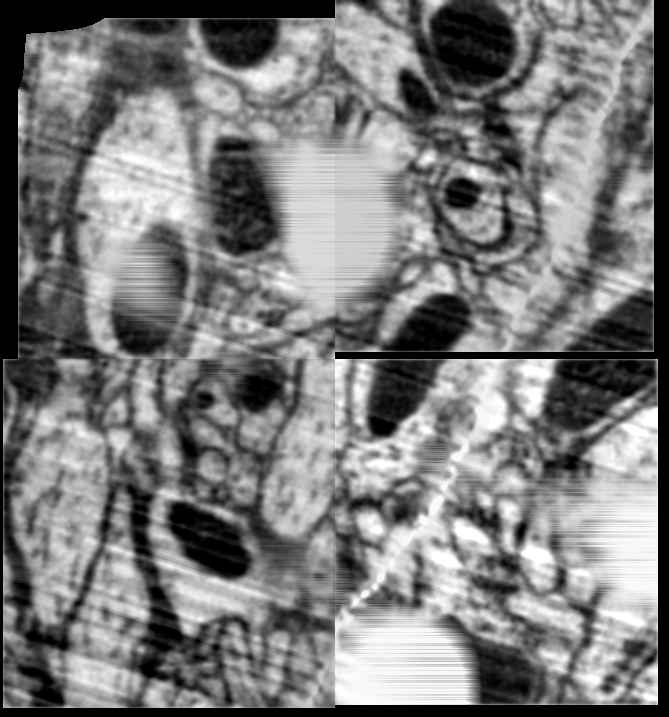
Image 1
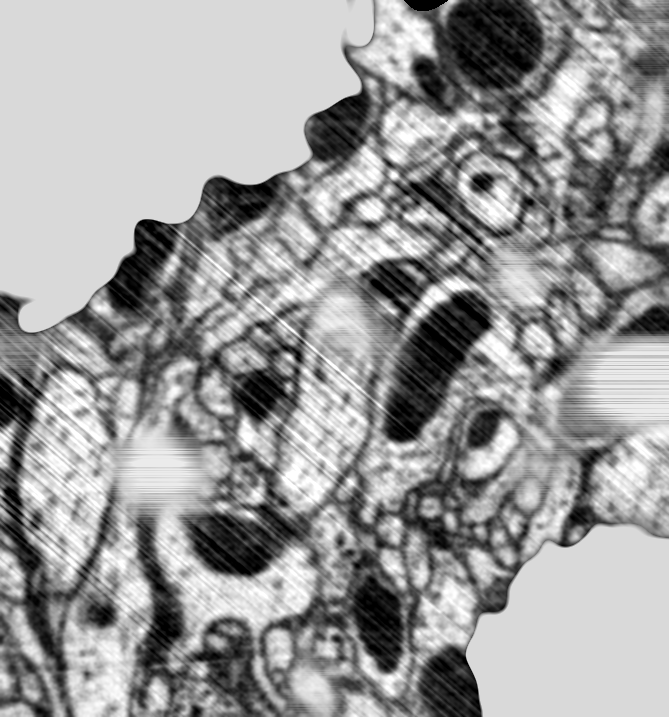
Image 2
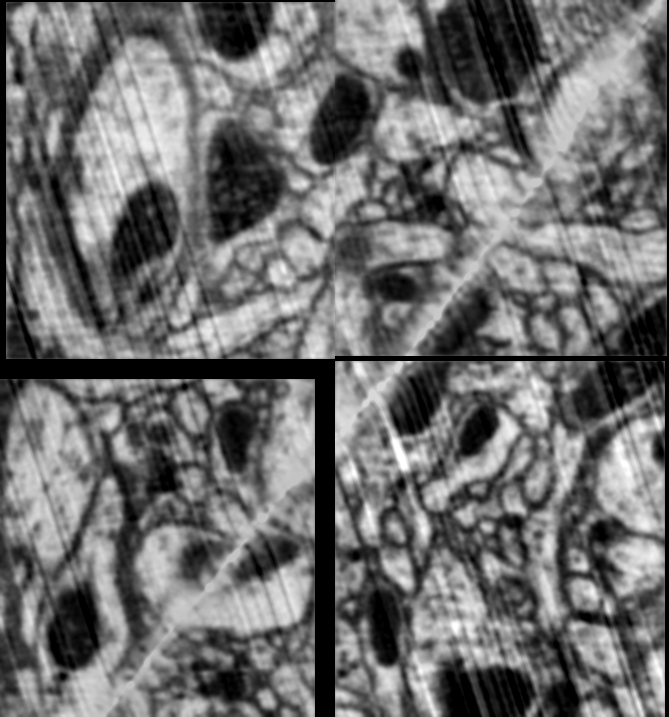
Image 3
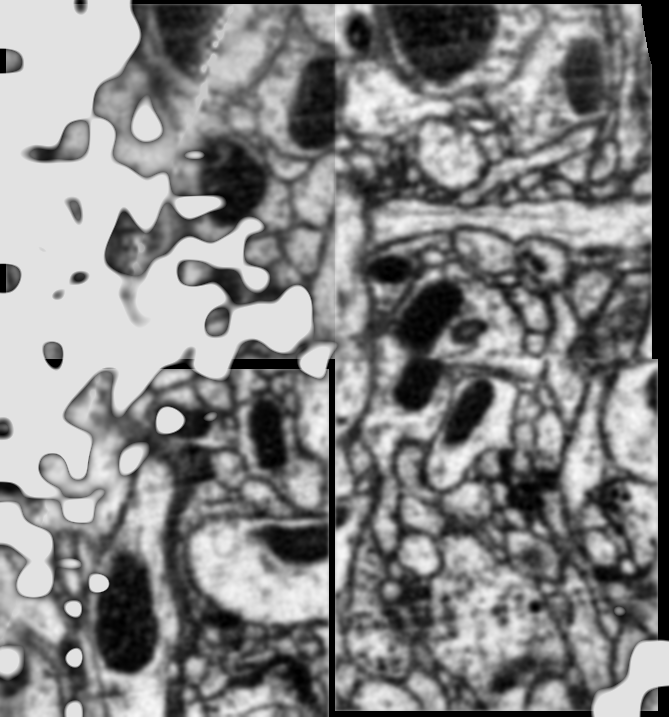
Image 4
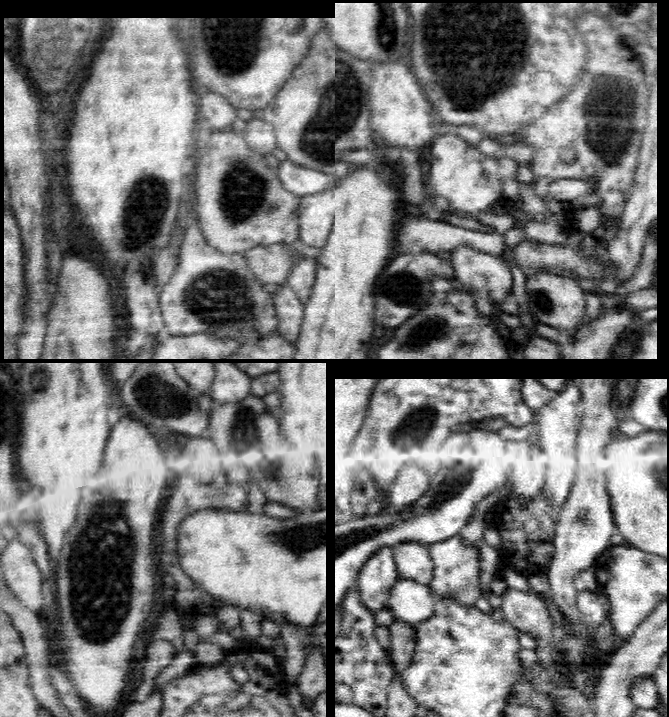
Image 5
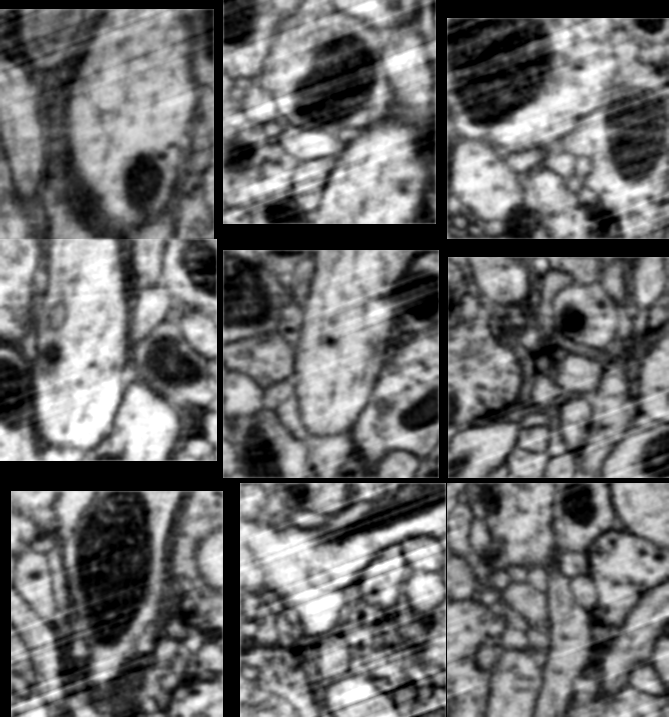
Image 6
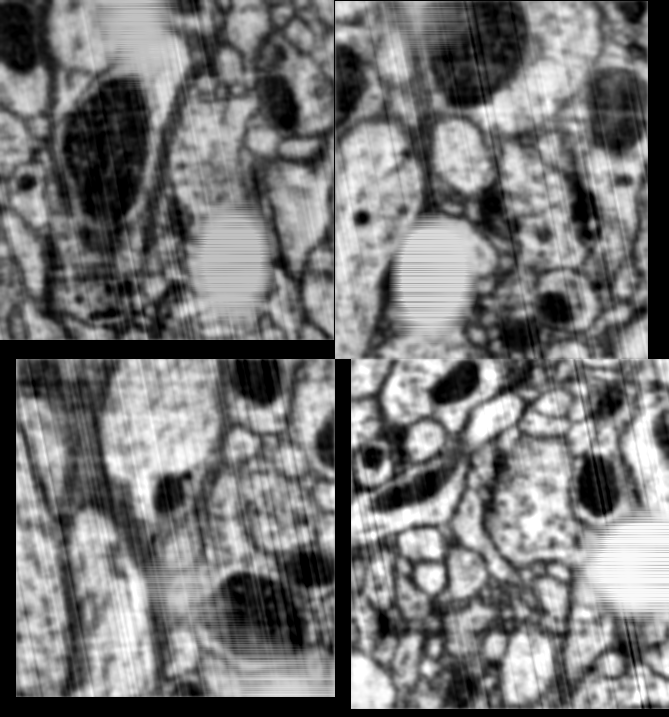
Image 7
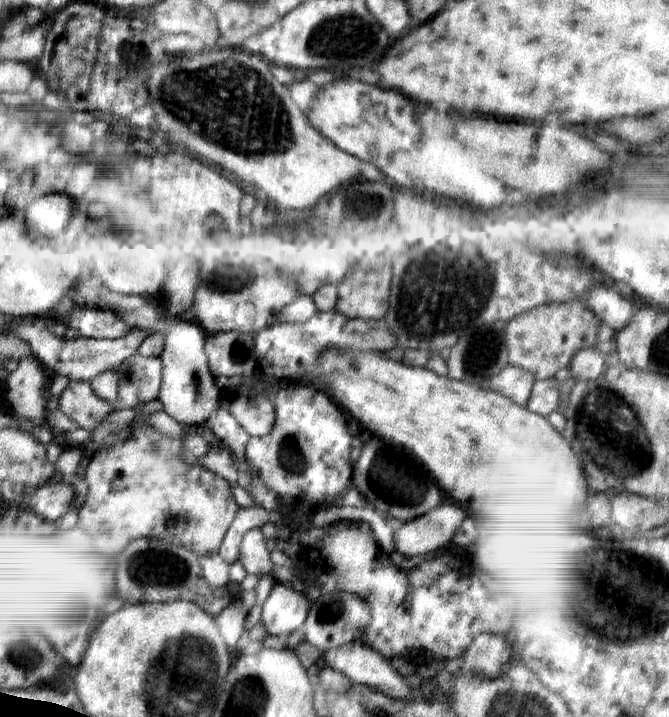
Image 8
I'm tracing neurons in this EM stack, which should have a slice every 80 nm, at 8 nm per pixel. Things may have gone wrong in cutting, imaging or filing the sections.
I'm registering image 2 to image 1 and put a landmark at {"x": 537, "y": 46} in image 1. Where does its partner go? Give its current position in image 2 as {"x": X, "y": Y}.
{"x": 558, "y": 43}

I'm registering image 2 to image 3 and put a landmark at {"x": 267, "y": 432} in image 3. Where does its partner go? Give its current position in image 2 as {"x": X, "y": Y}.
{"x": 292, "y": 405}

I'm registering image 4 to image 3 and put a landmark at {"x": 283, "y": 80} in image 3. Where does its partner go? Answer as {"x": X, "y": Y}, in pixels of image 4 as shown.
{"x": 257, "y": 76}

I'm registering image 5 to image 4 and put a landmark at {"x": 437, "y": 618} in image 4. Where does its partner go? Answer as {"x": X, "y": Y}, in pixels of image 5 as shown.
{"x": 418, "y": 663}

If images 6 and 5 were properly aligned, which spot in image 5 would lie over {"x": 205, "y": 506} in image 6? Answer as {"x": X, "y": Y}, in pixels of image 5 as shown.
{"x": 196, "y": 495}

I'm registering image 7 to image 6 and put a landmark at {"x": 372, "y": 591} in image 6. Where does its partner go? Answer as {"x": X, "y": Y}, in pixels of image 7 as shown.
{"x": 371, "y": 579}

